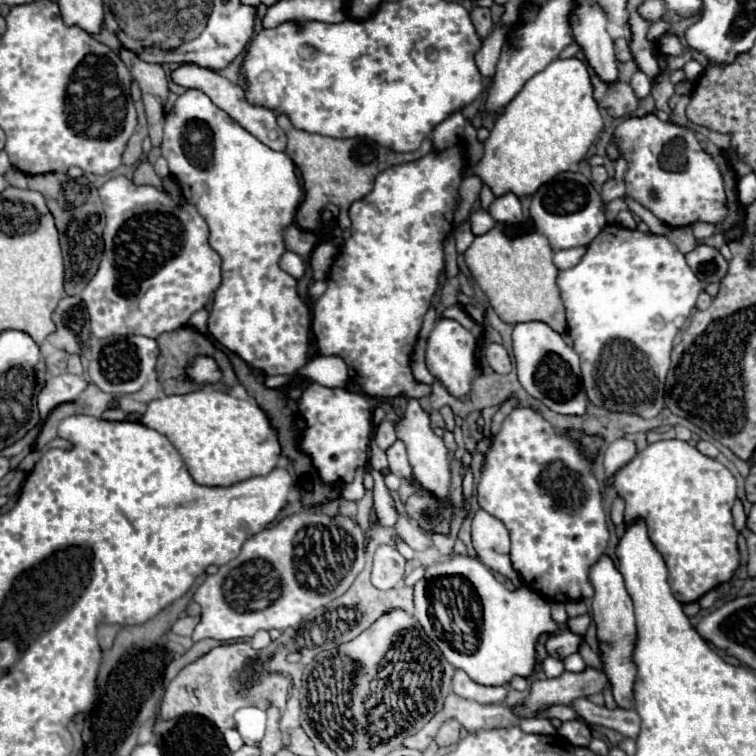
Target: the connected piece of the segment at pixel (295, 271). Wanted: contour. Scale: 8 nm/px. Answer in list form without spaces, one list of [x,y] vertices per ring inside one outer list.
[[[286,252],[286,254],[282,254],[282,260],[280,260],[280,268],[282,270],[286,270],[292,278],[302,278],[302,274],[304,274],[304,258],[302,256],[298,256],[296,252]]]

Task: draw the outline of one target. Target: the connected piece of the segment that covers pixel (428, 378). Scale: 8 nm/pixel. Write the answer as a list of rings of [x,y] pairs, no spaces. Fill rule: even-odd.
[[[418,340],[416,344],[416,350],[412,354],[412,374],[418,382],[426,382],[426,384],[432,384],[434,382],[434,376],[428,372],[426,364],[424,364],[424,348],[426,348],[426,342],[424,340]]]

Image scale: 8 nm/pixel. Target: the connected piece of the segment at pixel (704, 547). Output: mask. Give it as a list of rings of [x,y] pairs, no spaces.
[[[660,440],[646,446],[634,456],[614,478],[618,494],[626,502],[624,520],[630,522],[638,516],[648,520],[648,534],[656,550],[668,566],[668,582],[678,602],[696,602],[712,588],[728,582],[738,566],[738,532],[734,528],[732,506],[736,502],[736,478],[718,460],[700,454],[692,444],[682,440]]]

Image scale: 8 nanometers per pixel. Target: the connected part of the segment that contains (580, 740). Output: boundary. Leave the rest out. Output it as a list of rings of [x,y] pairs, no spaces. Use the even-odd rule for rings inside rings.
[[[570,720],[570,722],[564,722],[560,728],[558,728],[558,734],[562,738],[566,738],[572,746],[588,746],[592,736],[590,736],[590,726],[582,720]]]

